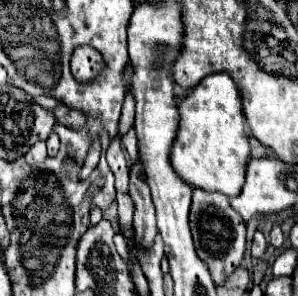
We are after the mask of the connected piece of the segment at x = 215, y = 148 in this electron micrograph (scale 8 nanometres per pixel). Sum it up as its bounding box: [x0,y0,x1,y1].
[172,73,250,197]

